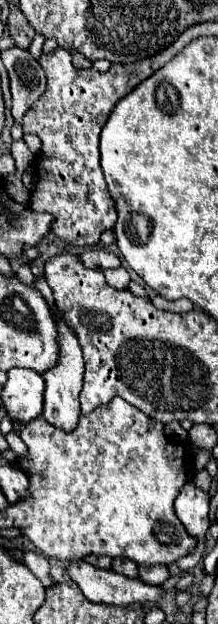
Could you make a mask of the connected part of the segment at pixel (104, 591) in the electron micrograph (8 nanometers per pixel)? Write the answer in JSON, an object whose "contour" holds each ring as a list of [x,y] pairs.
{"contour":[[[70,562],[66,568],[68,576],[78,584],[86,598],[92,602],[104,604],[132,604],[132,602],[152,602],[156,604],[162,598],[162,588],[148,586],[138,578],[124,578],[114,570],[102,570],[88,562]]]}

